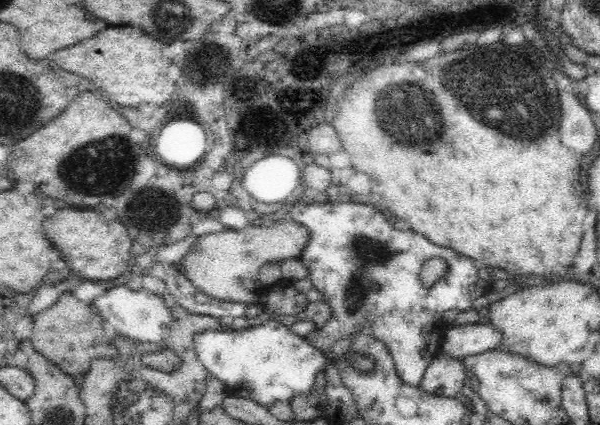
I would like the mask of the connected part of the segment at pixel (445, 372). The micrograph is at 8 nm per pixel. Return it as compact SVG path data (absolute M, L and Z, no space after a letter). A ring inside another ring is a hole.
M439 353L425 371L420 389L440 397L457 397L465 386L466 368L462 359Z

